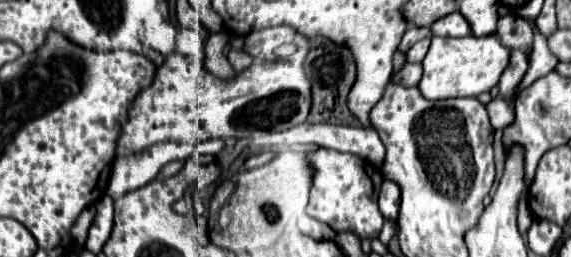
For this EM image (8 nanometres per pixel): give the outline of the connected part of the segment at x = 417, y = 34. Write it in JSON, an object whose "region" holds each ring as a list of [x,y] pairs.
{"region":[[[410,24],[398,48],[400,48],[402,52],[406,52],[412,44],[416,44],[418,40],[424,40],[424,38],[432,38],[432,30],[430,30],[430,28],[416,28],[414,24]]]}

